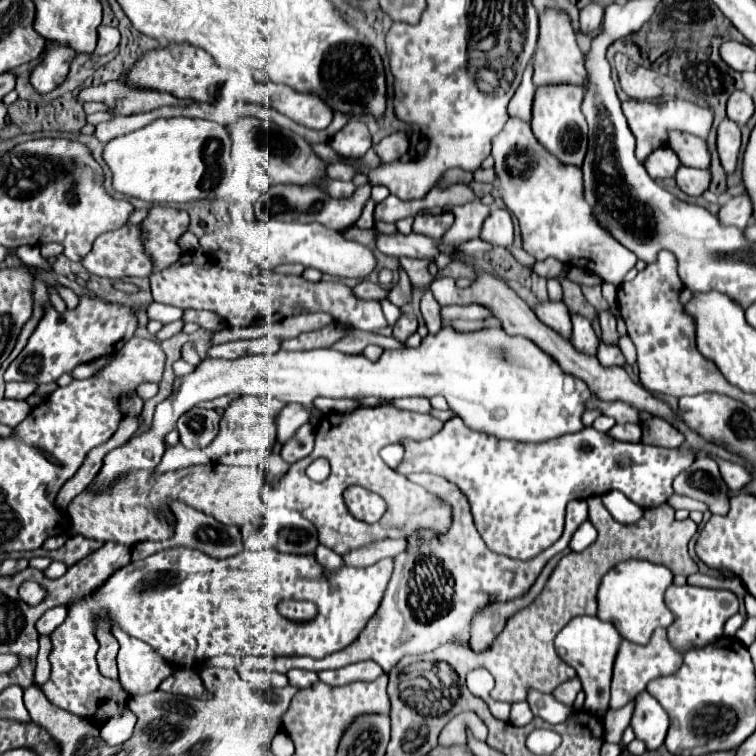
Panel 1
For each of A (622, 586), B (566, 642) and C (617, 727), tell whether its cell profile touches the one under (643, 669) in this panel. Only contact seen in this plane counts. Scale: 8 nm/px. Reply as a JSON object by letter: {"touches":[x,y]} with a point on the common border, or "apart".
{"A":{"touches":[650,638]},"B":{"touches":[612,672]},"C":{"touches":[621,707]}}

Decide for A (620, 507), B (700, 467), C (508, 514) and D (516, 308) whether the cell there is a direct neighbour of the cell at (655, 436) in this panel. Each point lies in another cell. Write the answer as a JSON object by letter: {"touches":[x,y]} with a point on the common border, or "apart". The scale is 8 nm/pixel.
{"A":"apart","B":"apart","C":{"touches":[661,447]},"D":{"touches":[663,419]}}

